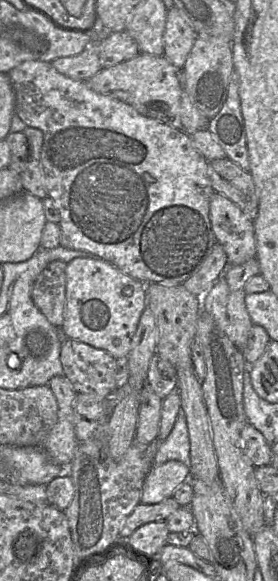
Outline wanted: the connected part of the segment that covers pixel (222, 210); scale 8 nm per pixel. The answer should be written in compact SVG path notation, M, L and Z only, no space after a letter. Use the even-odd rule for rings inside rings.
M217 192L210 202L210 221L216 242L227 255L228 266L240 265L256 257L254 220Z

